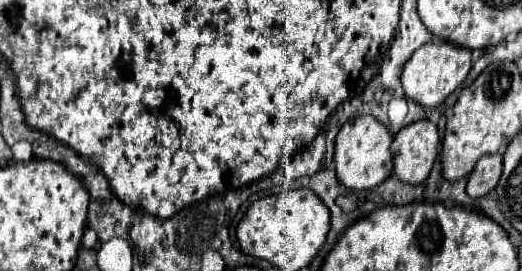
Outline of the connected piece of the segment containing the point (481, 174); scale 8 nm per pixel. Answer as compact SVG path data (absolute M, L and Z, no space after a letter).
M495 153L495 155L485 155L483 159L479 159L477 167L473 169L467 181L467 195L469 197L487 195L499 183L501 171L503 171L503 155Z

